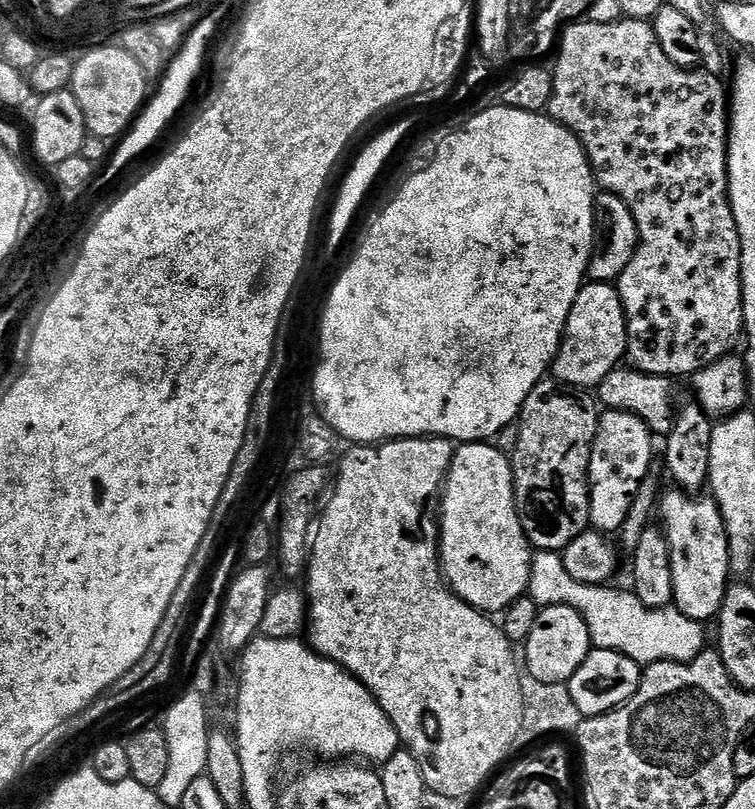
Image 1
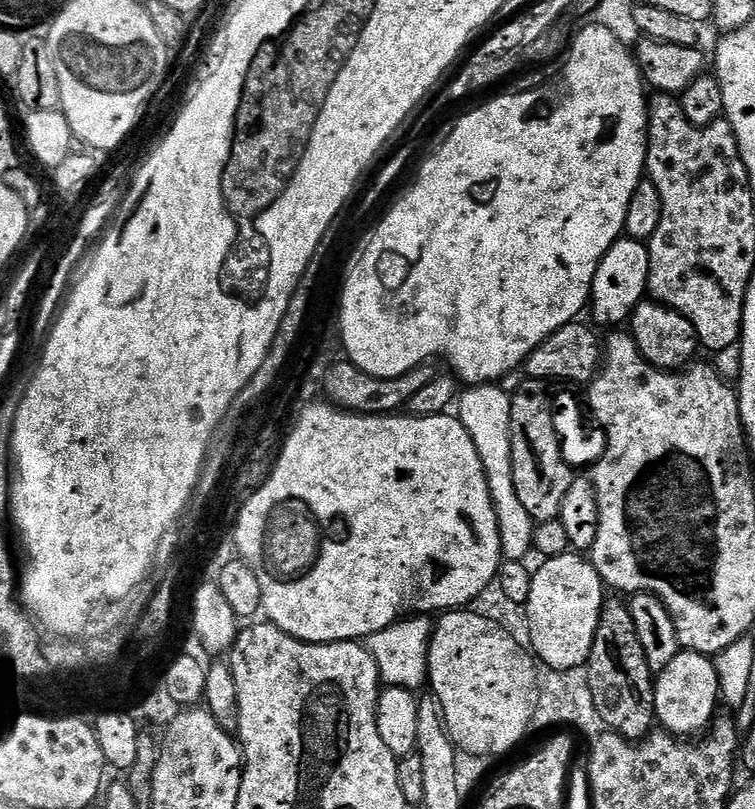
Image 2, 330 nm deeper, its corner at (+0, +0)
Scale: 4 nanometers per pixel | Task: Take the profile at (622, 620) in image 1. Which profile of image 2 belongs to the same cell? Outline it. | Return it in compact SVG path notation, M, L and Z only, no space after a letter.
M496 384L471 385L464 391L466 391L464 394L462 392L459 395L456 414L466 426L467 432L474 440L479 457L482 458L484 472L487 474L487 484L490 486L494 510L498 518L500 551L504 560L527 561L528 552L533 551L534 521L530 518L530 514L526 514L526 506L522 506L522 501L518 499L514 488L512 436L509 434L511 395L504 393Z

